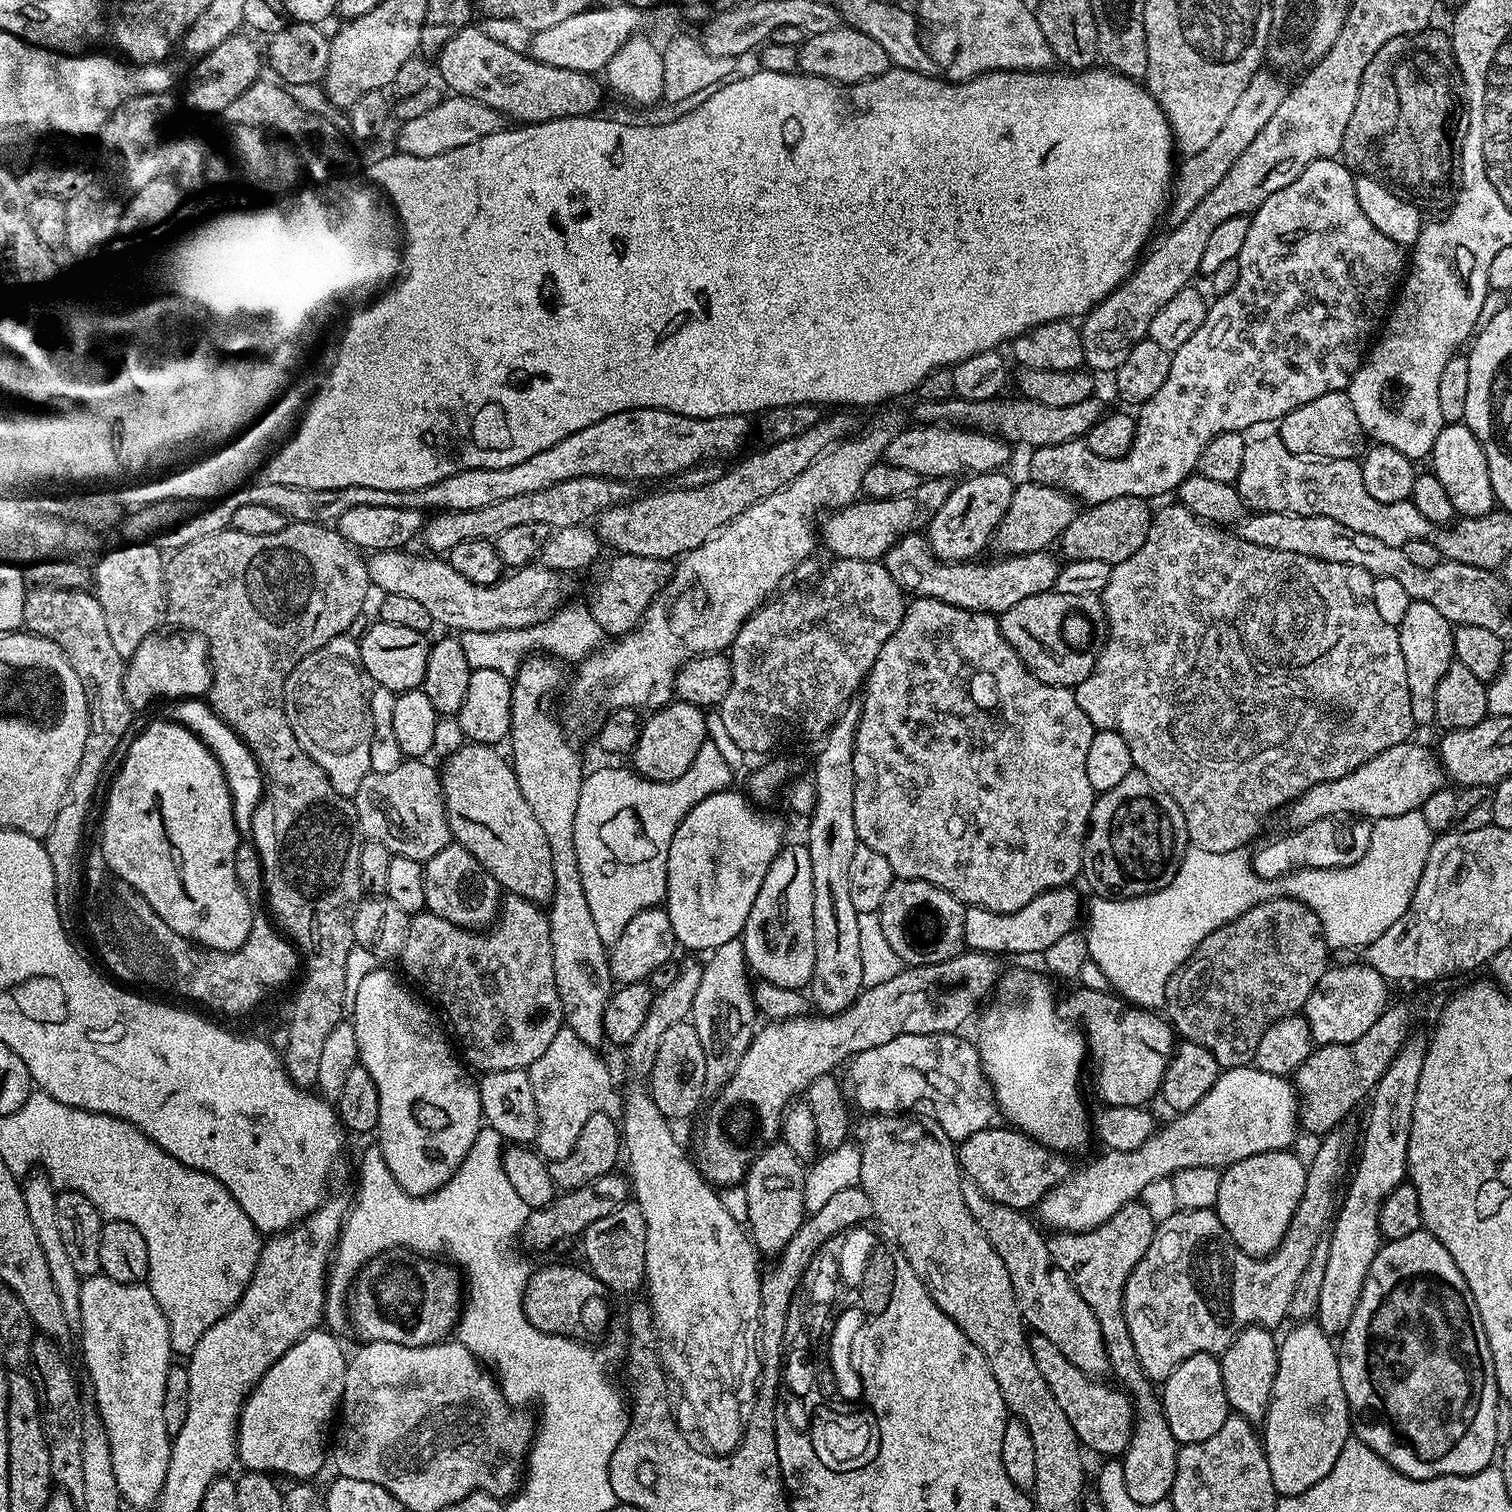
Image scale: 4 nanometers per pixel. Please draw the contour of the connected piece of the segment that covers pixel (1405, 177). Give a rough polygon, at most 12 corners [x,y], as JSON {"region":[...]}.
{"region":[[1447,31],[1390,38],[1340,147],[1421,210],[1458,184],[1464,79]]}

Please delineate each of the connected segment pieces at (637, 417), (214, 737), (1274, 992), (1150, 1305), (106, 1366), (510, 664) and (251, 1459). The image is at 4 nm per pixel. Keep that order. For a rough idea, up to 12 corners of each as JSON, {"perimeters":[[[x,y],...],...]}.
{"perimeters":[[[748,416],[602,418],[518,466],[417,492],[255,483],[298,524],[354,506],[465,512],[583,476],[660,480],[732,456]],[[200,698],[175,701],[171,719],[216,755],[241,839],[236,881],[265,895],[251,838],[264,778],[239,734]],[[1263,900],[1172,975],[1167,1019],[1221,1069],[1330,967],[1314,910]],[[1358,1144],[1306,1164],[1284,1241],[1257,1258],[1215,1210],[1157,1223],[1124,1287],[1142,1370],[1167,1380],[1285,1323]],[[81,1283],[80,1344],[127,1507],[166,1482],[174,1365],[147,1283]],[[565,603],[532,628],[462,632],[473,668],[515,677],[539,650],[579,662],[606,633]],[[307,1332],[240,1412],[249,1472],[308,1482],[330,1452],[348,1356]]]}

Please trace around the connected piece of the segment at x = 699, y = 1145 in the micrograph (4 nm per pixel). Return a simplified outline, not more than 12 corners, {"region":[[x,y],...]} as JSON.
{"region":[[990,952],[901,967],[846,1011],[765,1023],[694,1163],[739,1185],[814,1078],[902,1034],[961,1031]]}

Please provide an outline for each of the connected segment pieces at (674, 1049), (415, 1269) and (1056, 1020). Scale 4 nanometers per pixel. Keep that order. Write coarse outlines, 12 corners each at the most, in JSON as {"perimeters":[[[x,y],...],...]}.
{"perimeters":[[[691,1022],[658,1046],[650,1095],[669,1121],[705,1099],[706,1061]],[[368,1261],[348,1294],[365,1341],[439,1344],[462,1311],[444,1264]],[[1003,973],[980,1065],[999,1115],[1054,1152],[1090,1140],[1086,1037],[1049,977]]]}

